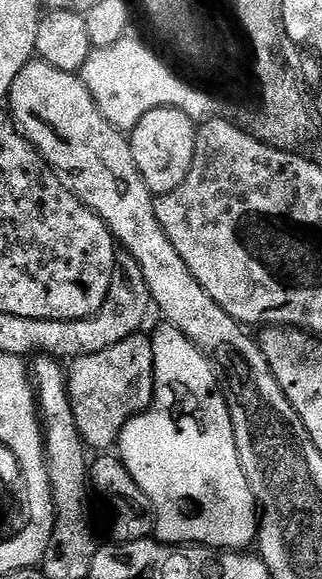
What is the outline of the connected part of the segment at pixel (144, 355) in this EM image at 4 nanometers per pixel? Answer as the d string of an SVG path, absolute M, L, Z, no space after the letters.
M145 332L134 333L128 339L123 339L121 343L115 343L112 347L100 351L97 355L84 355L80 359L69 362L68 376L66 386L70 392L70 402L72 403L72 415L76 419L76 427L80 431L82 441L86 444L87 450L102 449L98 451L110 451L118 444L118 437L124 431L124 427L130 422L131 417L139 417L141 413L146 412L154 401L154 356L152 355L152 340Z

